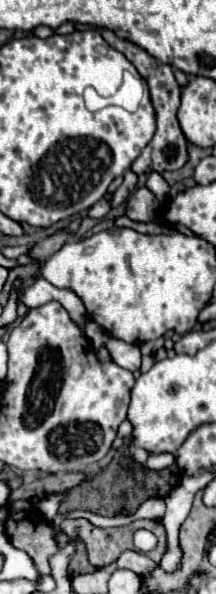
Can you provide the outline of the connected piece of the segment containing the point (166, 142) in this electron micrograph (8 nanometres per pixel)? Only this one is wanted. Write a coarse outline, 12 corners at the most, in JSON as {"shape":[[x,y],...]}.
{"shape":[[101,36],[143,74],[157,132],[133,162],[135,174],[183,168],[187,140],[177,122],[179,84],[171,66],[143,48]]}

